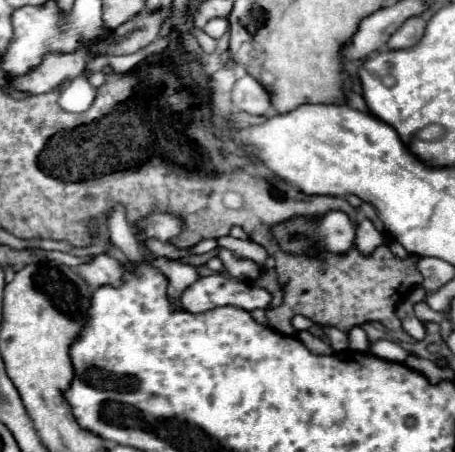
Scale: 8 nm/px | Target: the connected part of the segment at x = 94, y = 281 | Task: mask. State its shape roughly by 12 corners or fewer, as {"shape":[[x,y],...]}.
{"shape":[[100,254],[76,272],[92,288],[122,284],[126,268]]}

